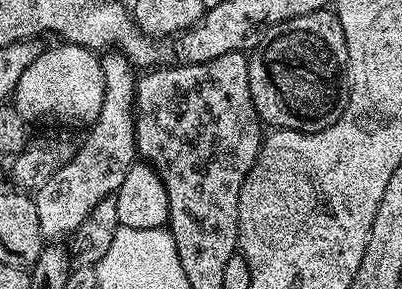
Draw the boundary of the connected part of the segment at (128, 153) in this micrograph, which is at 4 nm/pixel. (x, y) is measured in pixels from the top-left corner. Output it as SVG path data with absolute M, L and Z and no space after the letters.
M114 49L107 50L101 56L101 61L104 73L104 105L100 105L100 117L96 117L96 121L89 124L88 130L85 132L85 134L87 133L86 140L77 144L72 161L68 161L68 165L64 165L60 169L56 169L56 173L52 173L52 177L48 177L48 181L44 181L44 185L37 188L36 194L33 196L36 214L40 217L42 237L46 241L62 241L62 238L65 240L72 236L74 230L86 220L88 213L92 213L92 209L96 209L96 205L100 205L100 201L117 194L124 182L124 177L136 162L134 146L134 90L138 84L136 68L133 63L126 60L125 55Z

